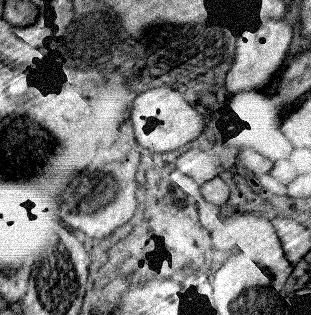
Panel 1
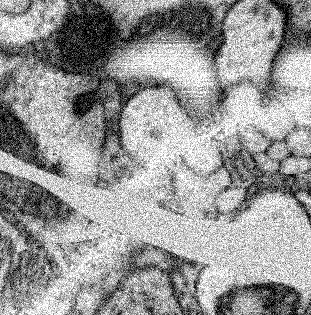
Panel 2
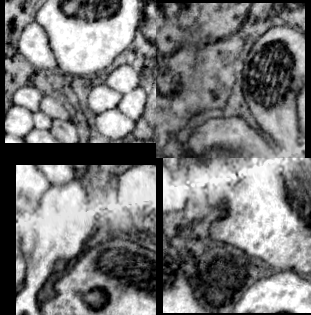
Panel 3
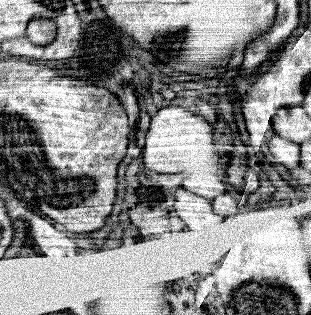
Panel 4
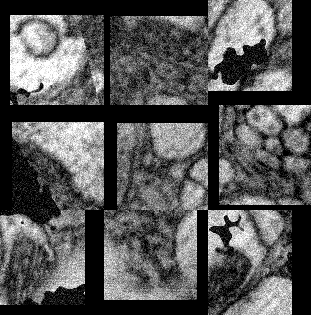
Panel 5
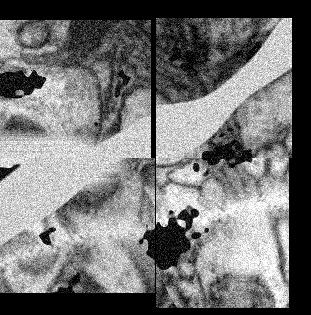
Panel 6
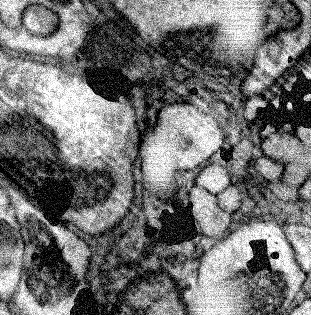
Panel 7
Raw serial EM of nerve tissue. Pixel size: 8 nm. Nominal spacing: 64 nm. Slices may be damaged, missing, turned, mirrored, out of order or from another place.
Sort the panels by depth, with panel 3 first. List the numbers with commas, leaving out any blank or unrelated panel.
3, 5, 2, 1, 7, 4, 6

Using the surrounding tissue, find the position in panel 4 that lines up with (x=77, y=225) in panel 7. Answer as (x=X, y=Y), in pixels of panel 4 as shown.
(x=60, y=223)

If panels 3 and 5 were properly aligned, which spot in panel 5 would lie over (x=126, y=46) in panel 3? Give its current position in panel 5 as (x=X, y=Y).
(x=179, y=218)

